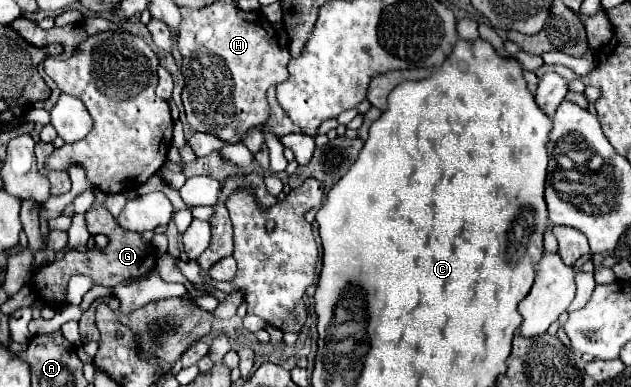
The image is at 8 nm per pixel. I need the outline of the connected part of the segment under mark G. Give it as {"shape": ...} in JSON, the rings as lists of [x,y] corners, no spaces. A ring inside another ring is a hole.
{"shape":[[[99,192],[97,196],[97,234],[109,234],[109,244],[105,246],[105,250],[67,250],[63,252],[59,258],[55,258],[55,262],[45,264],[39,268],[39,272],[33,274],[33,290],[35,294],[51,306],[61,306],[63,304],[63,296],[67,290],[67,282],[71,276],[81,274],[81,276],[89,276],[95,284],[99,286],[115,286],[121,284],[127,278],[139,278],[149,274],[155,268],[155,248],[151,246],[151,242],[143,242],[141,234],[137,232],[121,232],[119,224],[115,224],[115,220],[111,218],[111,214],[105,210],[105,206],[101,204],[105,202],[105,194]]]}

